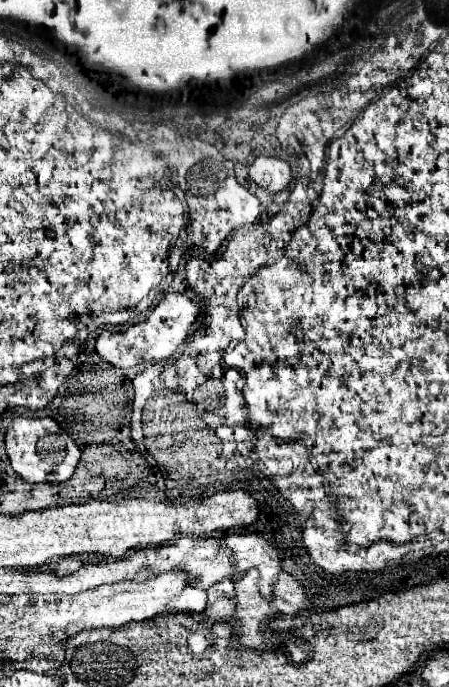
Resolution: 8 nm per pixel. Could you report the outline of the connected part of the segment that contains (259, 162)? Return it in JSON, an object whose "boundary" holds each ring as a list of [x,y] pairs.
{"boundary":[[[258,156],[250,166],[250,178],[270,192],[280,192],[290,182],[290,166],[282,158],[274,156]]]}

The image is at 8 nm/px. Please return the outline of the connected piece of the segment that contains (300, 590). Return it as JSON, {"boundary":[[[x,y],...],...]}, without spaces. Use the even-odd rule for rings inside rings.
{"boundary":[[[282,574],[280,580],[276,582],[274,604],[276,604],[276,610],[282,612],[284,616],[310,612],[310,610],[306,610],[310,604],[308,592],[304,590],[302,582],[296,580],[292,574]]]}

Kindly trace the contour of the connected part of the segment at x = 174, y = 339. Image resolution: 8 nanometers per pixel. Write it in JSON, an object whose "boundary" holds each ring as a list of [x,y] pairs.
{"boundary":[[[168,294],[144,322],[138,322],[120,332],[104,330],[96,338],[96,352],[110,364],[124,366],[124,368],[130,368],[142,362],[170,358],[176,352],[176,348],[188,338],[188,332],[196,322],[198,314],[200,314],[198,304],[194,304],[186,294]]]}

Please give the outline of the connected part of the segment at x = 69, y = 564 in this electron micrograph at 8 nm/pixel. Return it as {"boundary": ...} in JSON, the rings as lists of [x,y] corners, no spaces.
{"boundary":[[[66,556],[66,558],[62,558],[58,562],[58,566],[56,566],[54,572],[58,576],[64,576],[64,574],[70,574],[70,572],[76,572],[80,566],[82,566],[82,562],[78,560],[78,556]]]}

